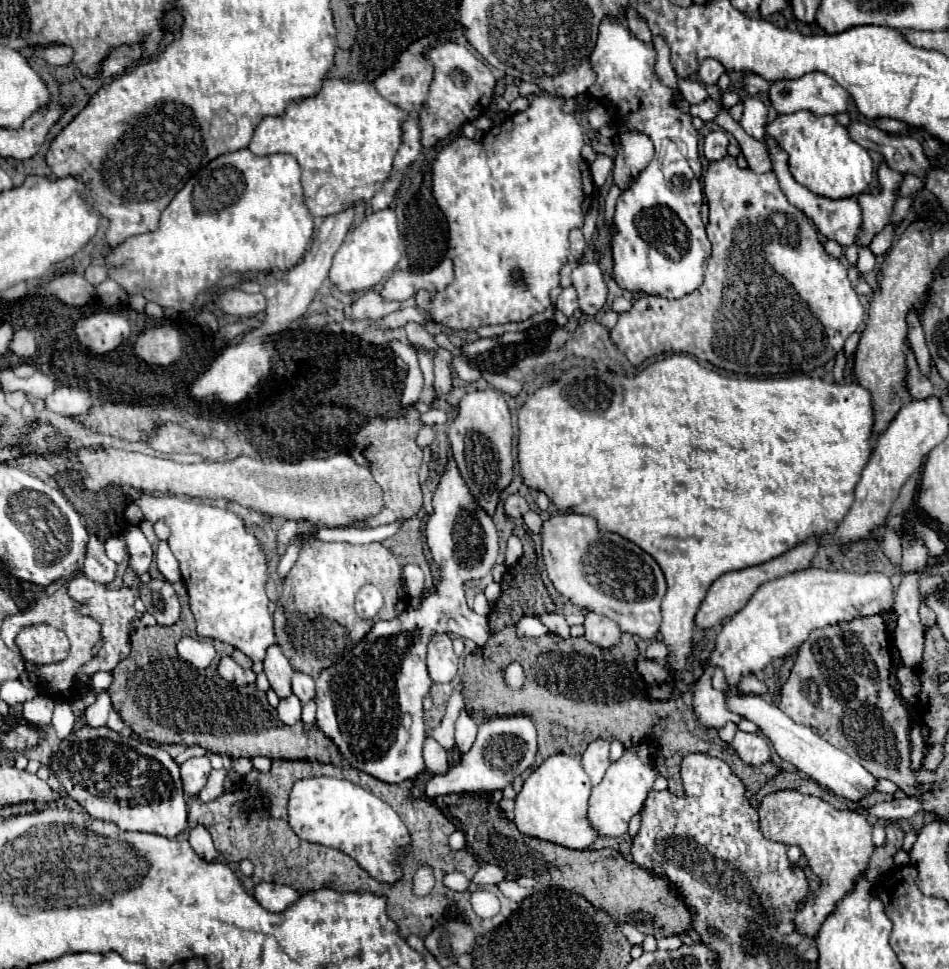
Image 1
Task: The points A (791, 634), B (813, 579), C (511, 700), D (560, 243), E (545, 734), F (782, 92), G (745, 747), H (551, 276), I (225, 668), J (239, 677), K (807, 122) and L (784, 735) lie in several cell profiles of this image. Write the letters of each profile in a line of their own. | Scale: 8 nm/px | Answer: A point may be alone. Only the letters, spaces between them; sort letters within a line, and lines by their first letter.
A B
C E
D H
F
G
I J
K
L

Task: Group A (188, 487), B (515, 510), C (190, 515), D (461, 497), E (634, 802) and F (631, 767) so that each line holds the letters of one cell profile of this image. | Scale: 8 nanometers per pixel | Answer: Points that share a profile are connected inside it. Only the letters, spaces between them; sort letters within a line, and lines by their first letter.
A
B
C
D
E F

